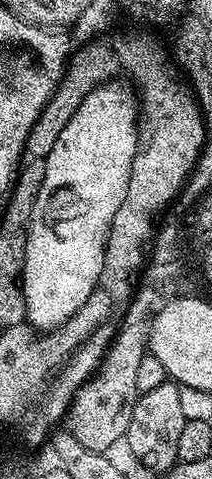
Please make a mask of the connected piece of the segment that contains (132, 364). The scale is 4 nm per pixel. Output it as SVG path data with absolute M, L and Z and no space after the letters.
M122 316L120 327L113 342L97 370L75 393L70 414L77 416L77 434L83 445L101 454L111 451L111 447L124 438L133 416L134 405L139 392L135 385L139 365L147 357L148 334L151 330L150 316L129 319Z

